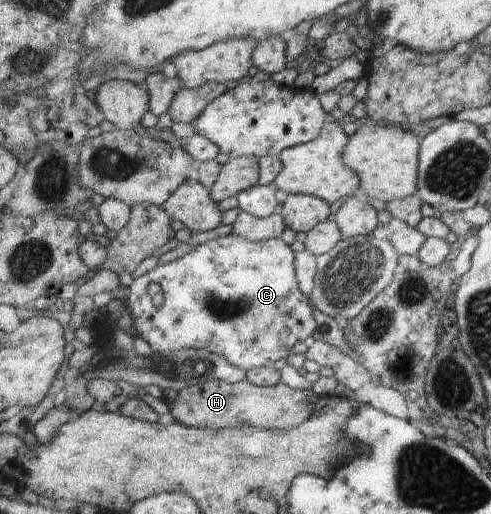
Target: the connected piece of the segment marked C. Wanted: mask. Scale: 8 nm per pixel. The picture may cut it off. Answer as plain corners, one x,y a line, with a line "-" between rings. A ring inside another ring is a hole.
236,234
222,236
198,245
176,261
160,265
129,286
129,295
123,306
134,320
134,328
155,352
173,352
183,349
205,349
224,356
230,364
247,372
259,367
274,367
282,358
290,356
290,350
312,337
316,326
314,305
302,292
295,268
296,252
282,240
276,238
263,242
250,242
-
150,284
158,284
165,297
161,306
154,306
148,292

